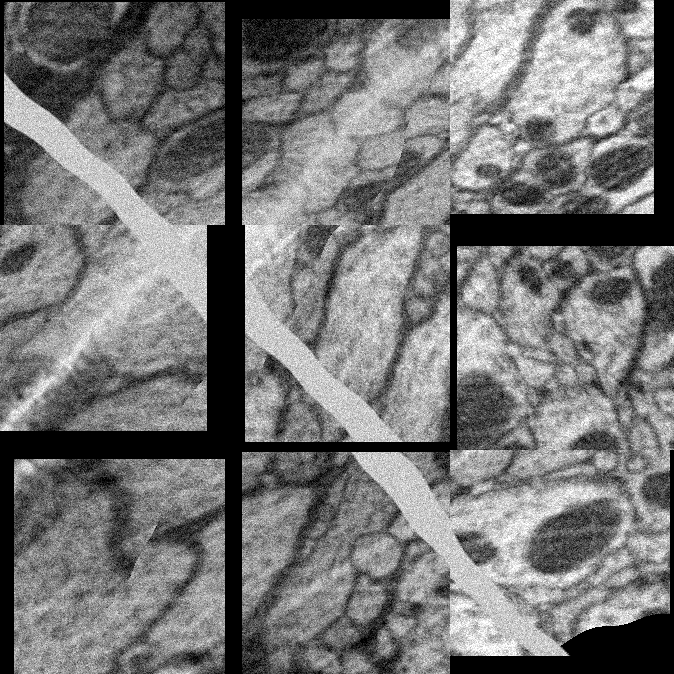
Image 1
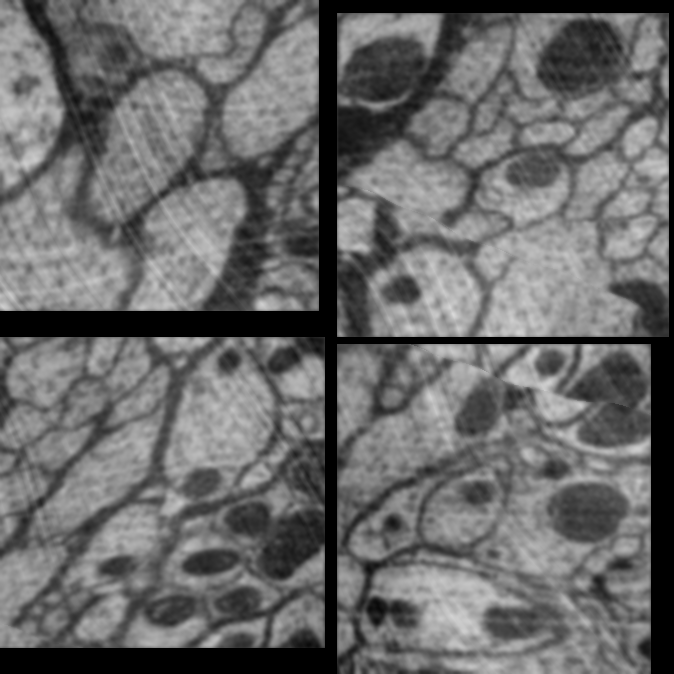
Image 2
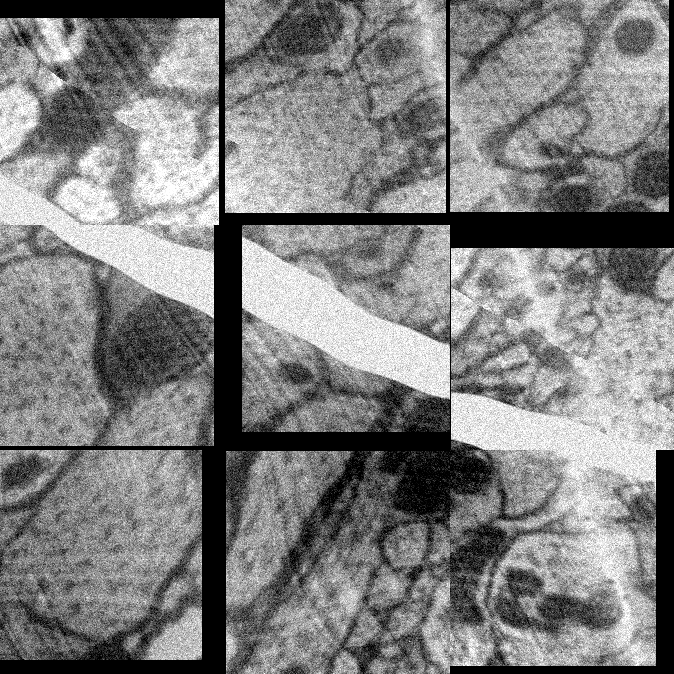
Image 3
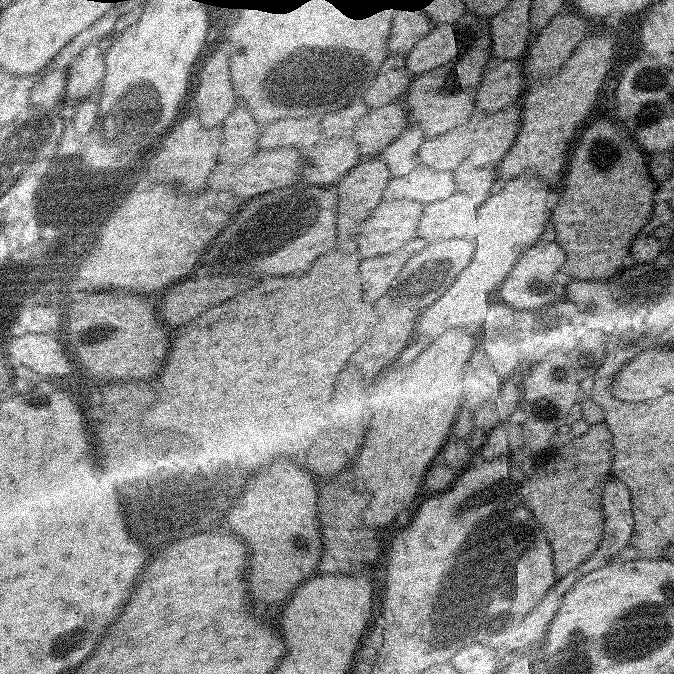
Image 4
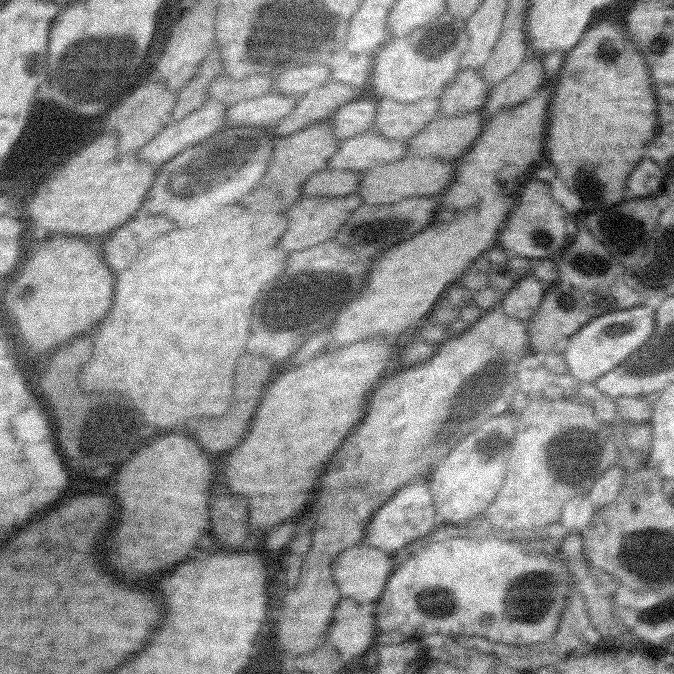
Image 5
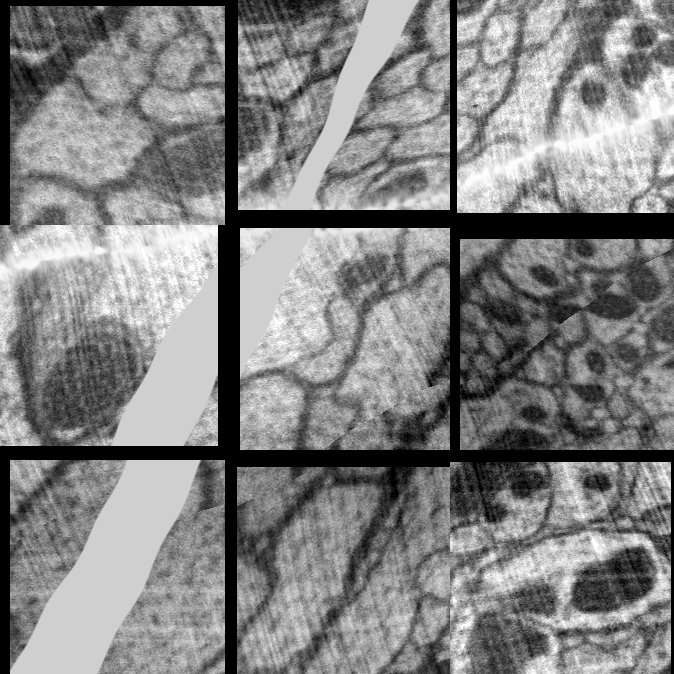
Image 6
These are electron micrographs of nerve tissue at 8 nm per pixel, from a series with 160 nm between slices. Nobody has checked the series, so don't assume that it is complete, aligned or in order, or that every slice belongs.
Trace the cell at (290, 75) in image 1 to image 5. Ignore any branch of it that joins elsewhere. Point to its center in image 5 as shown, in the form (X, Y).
(292, 83)

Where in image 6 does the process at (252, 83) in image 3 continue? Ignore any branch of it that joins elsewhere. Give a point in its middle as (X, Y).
(121, 210)

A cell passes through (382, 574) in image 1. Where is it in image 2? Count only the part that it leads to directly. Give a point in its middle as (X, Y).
(343, 577)

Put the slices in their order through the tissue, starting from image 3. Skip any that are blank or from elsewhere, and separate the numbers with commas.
3, 4, 6, 1, 5, 2

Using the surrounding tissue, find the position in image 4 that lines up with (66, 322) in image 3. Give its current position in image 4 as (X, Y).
(69, 453)

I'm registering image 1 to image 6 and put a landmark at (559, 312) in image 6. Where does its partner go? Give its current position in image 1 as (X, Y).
(503, 194)

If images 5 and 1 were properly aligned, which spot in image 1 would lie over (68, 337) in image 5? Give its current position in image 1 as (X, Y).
(2, 332)

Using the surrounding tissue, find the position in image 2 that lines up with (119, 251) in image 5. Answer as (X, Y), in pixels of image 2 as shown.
(465, 230)

